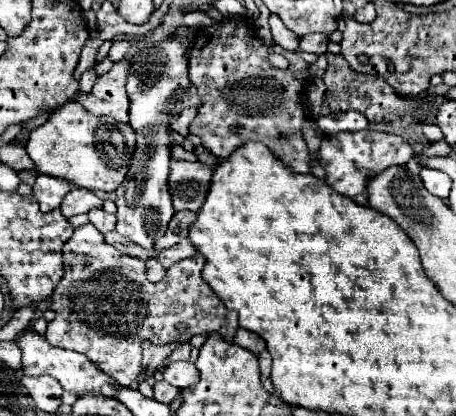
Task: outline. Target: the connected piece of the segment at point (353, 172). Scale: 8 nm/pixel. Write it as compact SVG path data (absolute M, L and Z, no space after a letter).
M359 130L355 134L339 132L331 136L323 136L319 148L319 162L325 168L325 182L339 194L351 198L357 204L367 204L367 184L373 176L381 174L389 166L405 166L413 156L411 144L407 144L401 136L375 132L375 130Z

